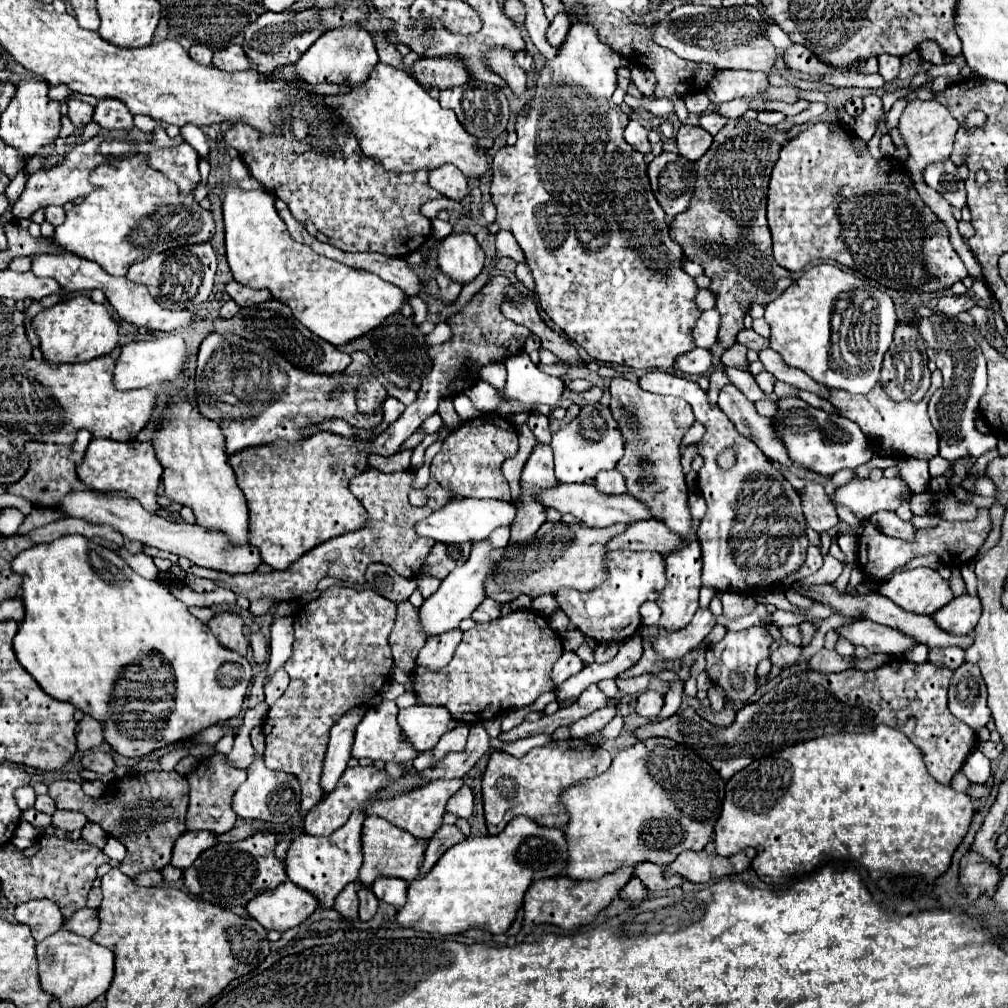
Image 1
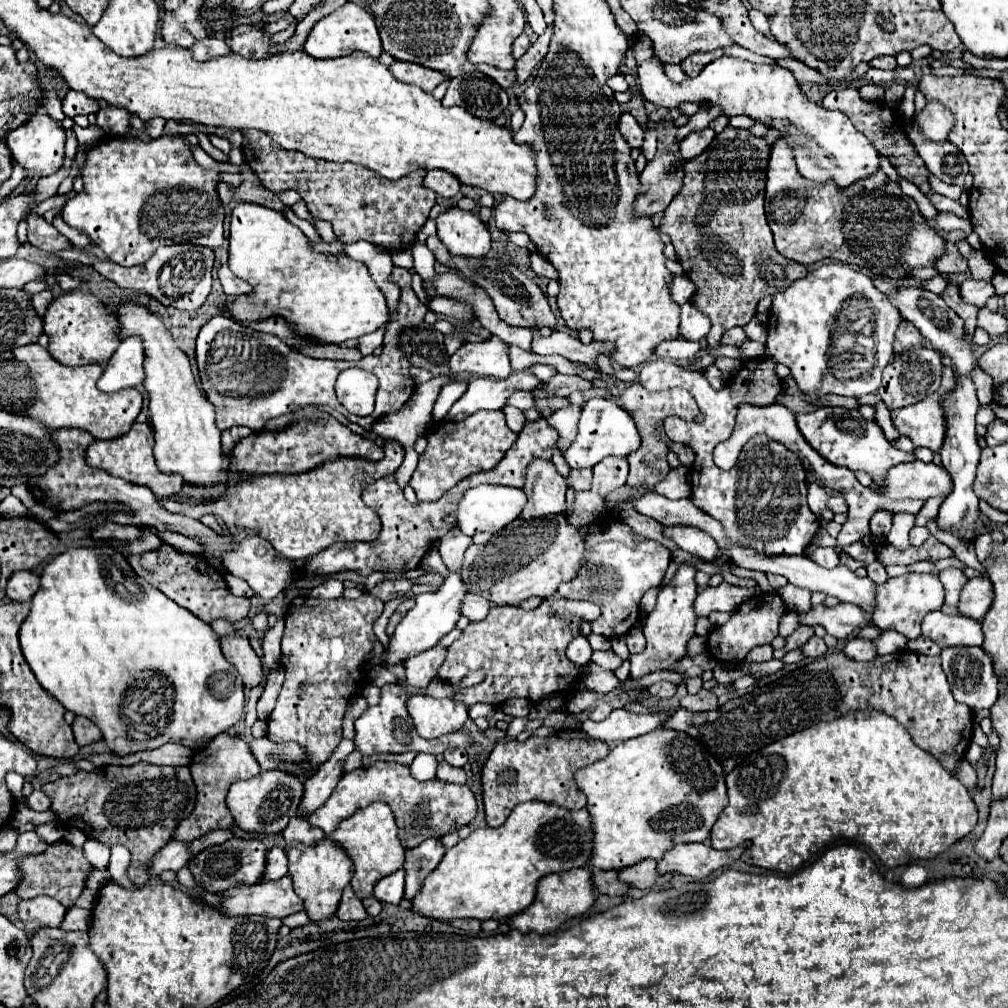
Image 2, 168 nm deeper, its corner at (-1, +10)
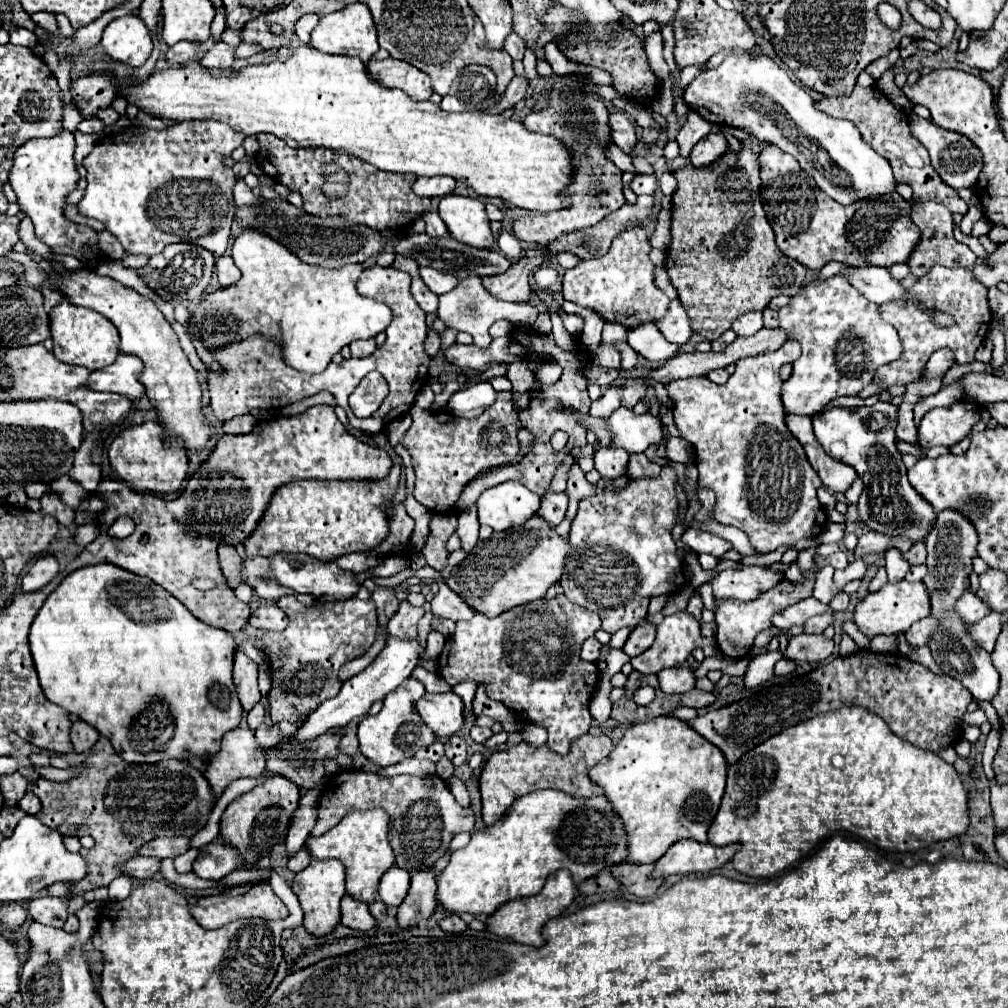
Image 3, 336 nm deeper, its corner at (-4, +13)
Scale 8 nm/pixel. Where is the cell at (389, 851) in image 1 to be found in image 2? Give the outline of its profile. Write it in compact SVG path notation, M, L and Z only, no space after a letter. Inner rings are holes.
M371 803L365 809L359 809L345 821L337 825L337 829L329 835L335 845L339 845L353 861L355 873L351 879L351 887L357 893L359 899L365 899L371 895L371 887L385 875L395 873L405 863L405 849L397 837L397 825L391 809L385 803Z

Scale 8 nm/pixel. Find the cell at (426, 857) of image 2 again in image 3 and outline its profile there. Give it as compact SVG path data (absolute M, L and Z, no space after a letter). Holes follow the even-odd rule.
M434 866L424 870L412 870L408 896L398 906L398 924L402 928L410 928L422 920L428 920L436 908L434 894L436 894Z

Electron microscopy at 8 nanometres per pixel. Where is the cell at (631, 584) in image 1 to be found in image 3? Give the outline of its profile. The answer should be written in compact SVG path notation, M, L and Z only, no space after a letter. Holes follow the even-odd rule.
M664 466L660 478L632 480L630 486L620 492L606 490L580 502L570 530L572 554L566 558L566 572L560 580L560 586L570 602L598 612L602 618L602 628L608 634L614 634L624 626L634 628L648 614L648 602L652 596L672 594L684 584L684 568L676 558L676 546L670 536L672 526L678 522L678 502L674 494L676 480L678 476L674 468Z

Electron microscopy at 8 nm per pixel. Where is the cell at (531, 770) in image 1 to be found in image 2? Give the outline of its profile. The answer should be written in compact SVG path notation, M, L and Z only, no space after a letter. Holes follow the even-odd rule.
M565 729L551 737L529 737L527 741L507 741L497 743L491 751L481 783L483 783L483 803L485 803L485 821L489 827L501 827L515 805L523 801L547 801L565 809L583 809L587 797L579 791L575 783L575 771L583 769L599 759L605 759L609 745L597 739L591 739L585 731Z

